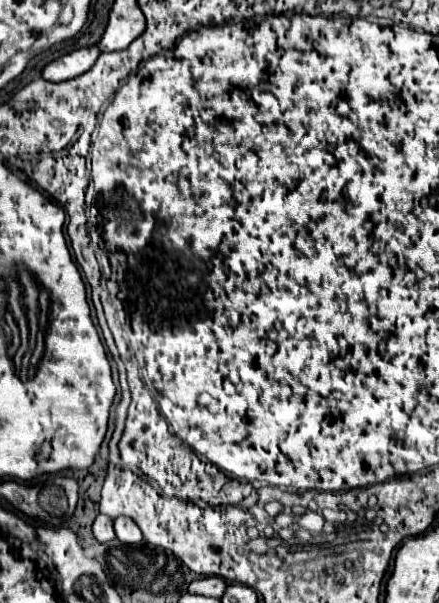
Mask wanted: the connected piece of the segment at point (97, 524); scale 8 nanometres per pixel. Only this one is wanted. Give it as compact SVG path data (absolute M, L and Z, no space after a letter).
M102 514L96 516L96 520L92 524L92 532L94 532L94 538L98 542L110 542L116 538L114 528L112 528L112 520L108 516L102 516Z

